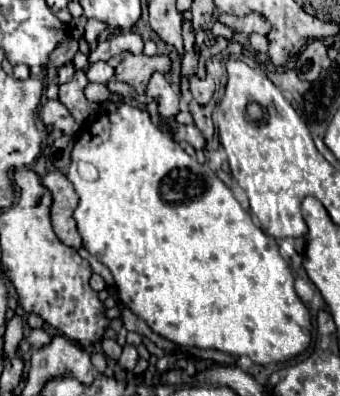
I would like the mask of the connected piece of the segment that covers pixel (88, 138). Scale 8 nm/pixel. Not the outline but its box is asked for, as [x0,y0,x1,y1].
[67,104,313,364]

